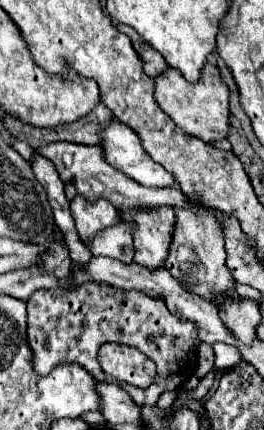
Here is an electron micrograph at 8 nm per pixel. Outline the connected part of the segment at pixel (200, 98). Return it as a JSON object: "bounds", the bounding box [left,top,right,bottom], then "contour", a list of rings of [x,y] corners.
{"bounds":[155,63,229,143],"contour":[[[205,63],[199,83],[189,83],[177,69],[167,69],[159,79],[155,79],[155,101],[185,133],[199,137],[205,143],[227,139],[229,87],[223,83],[217,65]]]}

